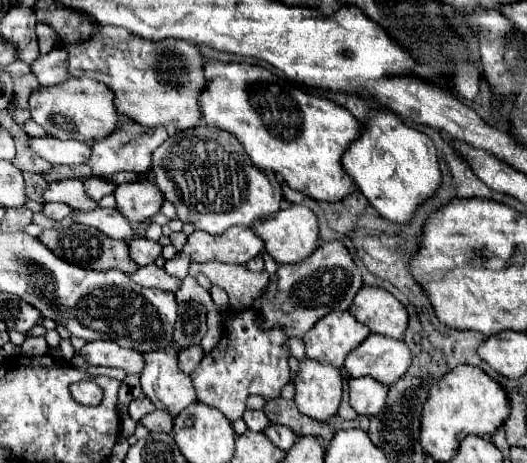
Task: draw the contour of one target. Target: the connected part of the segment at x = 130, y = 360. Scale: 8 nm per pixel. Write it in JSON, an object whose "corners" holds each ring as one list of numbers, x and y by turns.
{"corners":[[110,341,86,343,82,347,80,355,90,365,116,367,116,369,124,369,126,373,134,373,134,375,140,375,142,367,144,367,144,355,142,353,138,353,134,349,120,347,118,343,110,343]]}

